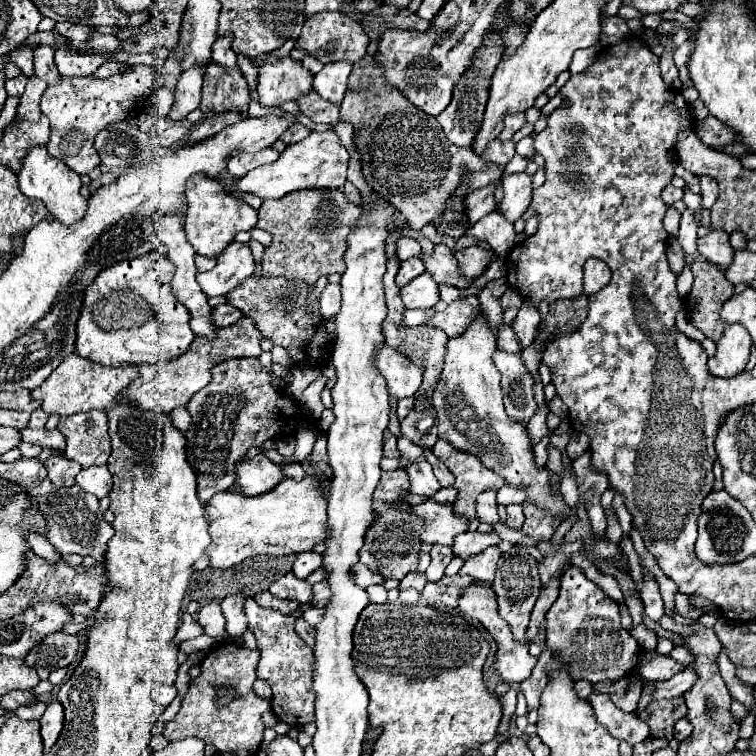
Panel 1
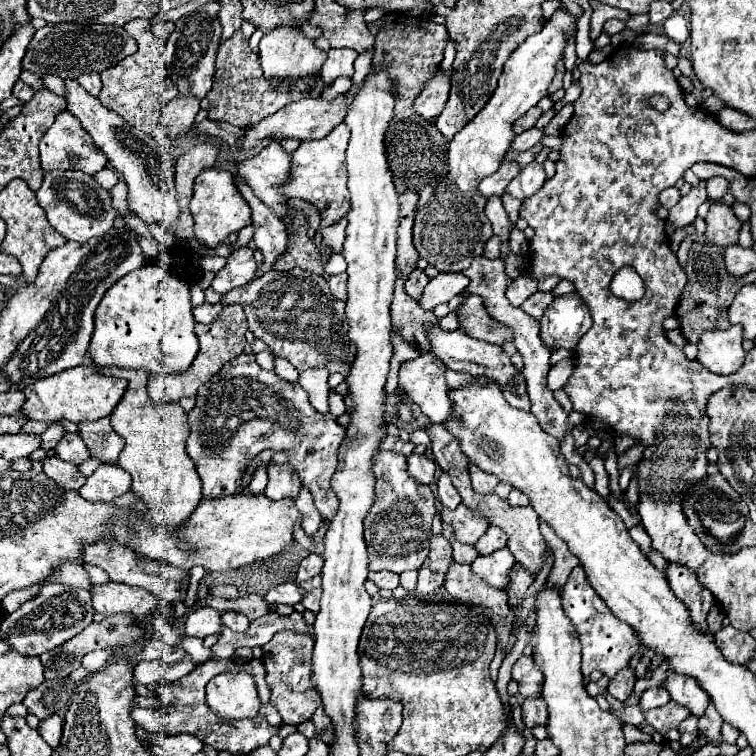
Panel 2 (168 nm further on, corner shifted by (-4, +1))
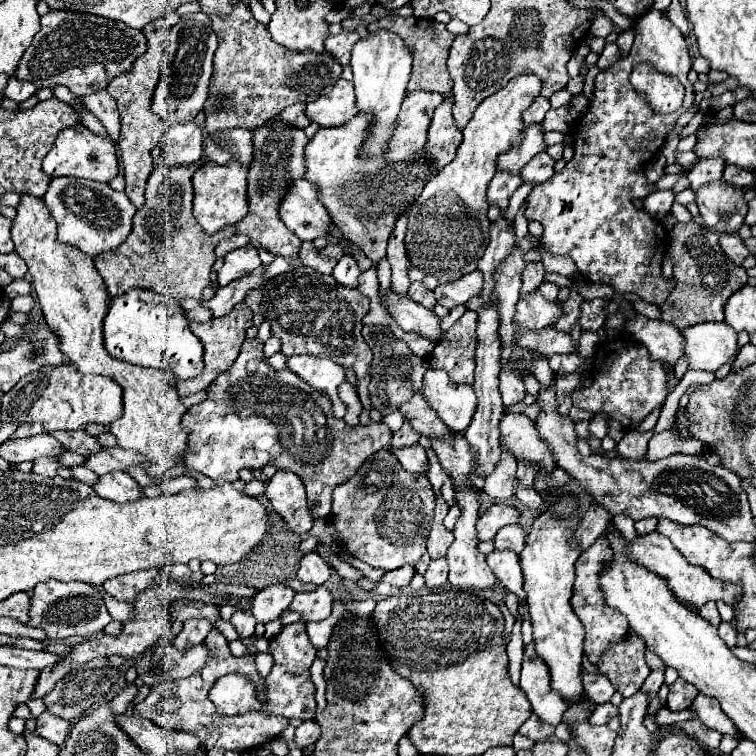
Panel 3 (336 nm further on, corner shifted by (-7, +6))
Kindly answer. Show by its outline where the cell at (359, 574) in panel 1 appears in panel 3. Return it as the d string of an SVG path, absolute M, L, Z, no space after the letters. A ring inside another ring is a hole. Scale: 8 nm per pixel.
M404 565L404 567L400 567L400 569L386 571L384 577L382 577L382 581L384 581L384 583L390 583L390 585L404 587L404 585L410 583L412 575L414 575L414 567L412 567L412 565Z

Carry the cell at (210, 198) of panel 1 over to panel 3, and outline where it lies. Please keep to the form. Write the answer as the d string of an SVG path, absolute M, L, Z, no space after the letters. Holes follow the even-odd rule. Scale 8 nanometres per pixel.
M206 161L192 177L194 183L194 217L206 233L216 233L226 225L236 225L248 213L248 171L238 163L216 165Z

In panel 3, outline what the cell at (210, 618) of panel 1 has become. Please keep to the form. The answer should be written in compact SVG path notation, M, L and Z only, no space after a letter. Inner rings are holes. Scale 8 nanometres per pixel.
M188 619L188 621L184 621L182 631L176 635L174 645L180 649L188 649L192 645L198 645L206 639L210 629L212 629L212 623L208 619Z

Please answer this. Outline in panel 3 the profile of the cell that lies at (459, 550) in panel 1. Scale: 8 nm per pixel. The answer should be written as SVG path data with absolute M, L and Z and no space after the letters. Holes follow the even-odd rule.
M506 525L496 533L496 537L492 541L494 541L494 547L500 551L512 549L512 551L520 553L524 549L524 531L520 525Z

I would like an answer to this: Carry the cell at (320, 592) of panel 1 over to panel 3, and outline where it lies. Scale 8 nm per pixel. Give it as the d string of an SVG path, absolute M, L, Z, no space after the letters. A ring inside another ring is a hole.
M320 585L312 593L296 593L290 609L302 613L304 621L308 623L308 621L326 619L330 615L330 611L332 611L332 603L334 603L332 593L324 585Z

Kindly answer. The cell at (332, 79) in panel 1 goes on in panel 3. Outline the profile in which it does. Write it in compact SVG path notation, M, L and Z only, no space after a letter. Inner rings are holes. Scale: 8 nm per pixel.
M354 31L354 33L338 33L338 35L330 35L326 39L326 51L342 65L350 65L350 53L352 53L352 47L356 45L356 41L360 39L360 35Z

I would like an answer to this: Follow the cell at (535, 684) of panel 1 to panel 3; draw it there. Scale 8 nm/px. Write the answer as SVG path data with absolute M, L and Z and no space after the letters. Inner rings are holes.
M534 713L528 717L528 721L524 723L524 727L520 727L520 733L524 737L530 737L532 741L546 741L554 735L554 725L548 725L544 721L540 721Z

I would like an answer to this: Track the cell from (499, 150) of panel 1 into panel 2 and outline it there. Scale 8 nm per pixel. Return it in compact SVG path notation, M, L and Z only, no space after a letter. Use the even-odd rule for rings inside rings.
M539 128L525 130L525 132L517 134L517 138L515 138L513 144L511 144L511 150L517 150L517 152L529 150L529 148L533 148L537 142L541 142L541 138L543 138L543 130L539 130Z

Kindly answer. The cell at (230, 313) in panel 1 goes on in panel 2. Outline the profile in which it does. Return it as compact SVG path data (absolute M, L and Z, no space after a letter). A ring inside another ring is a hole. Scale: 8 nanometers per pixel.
M201 304L201 306L197 306L197 308L193 308L193 316L195 316L195 320L197 322L201 322L201 324L211 324L213 320L217 320L217 316L219 316L219 312L221 312L221 304Z

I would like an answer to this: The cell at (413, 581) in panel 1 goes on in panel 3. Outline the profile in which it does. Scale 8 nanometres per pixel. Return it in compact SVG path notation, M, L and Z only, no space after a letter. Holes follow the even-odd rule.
M446 557L430 561L430 565L428 565L426 573L424 573L424 579L426 579L426 587L440 587L440 585L444 585L446 579L448 579Z

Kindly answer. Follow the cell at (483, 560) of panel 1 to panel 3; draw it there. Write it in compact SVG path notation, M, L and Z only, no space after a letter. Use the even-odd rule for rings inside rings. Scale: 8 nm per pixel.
M492 551L490 555L486 555L486 561L492 573L510 593L516 593L520 599L526 599L522 589L522 569L514 551Z

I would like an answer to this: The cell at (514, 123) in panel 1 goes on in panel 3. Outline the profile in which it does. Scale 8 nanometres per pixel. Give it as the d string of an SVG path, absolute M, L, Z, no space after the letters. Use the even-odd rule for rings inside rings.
M538 97L536 103L532 103L532 107L528 107L528 111L524 111L524 125L538 125L540 119L544 119L546 111L550 109L550 101L544 97Z

